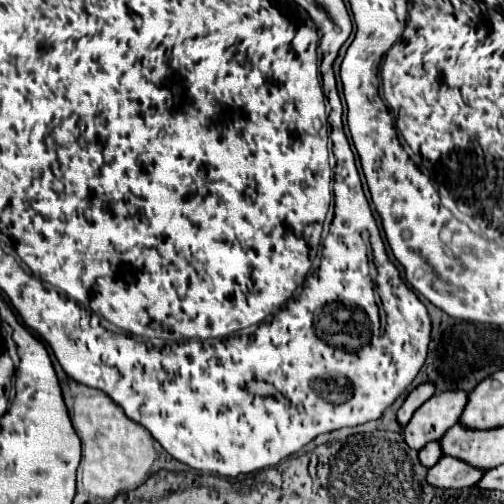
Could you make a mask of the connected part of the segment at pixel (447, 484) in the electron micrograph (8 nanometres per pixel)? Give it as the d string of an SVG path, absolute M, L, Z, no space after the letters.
M440 457L440 461L428 469L426 483L436 489L464 489L476 485L482 475L480 469L472 469L470 465L464 465L464 461Z

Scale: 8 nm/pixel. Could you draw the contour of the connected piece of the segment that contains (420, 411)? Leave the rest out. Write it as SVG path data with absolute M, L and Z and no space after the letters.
M444 391L430 397L422 407L416 409L410 423L404 427L402 435L410 449L422 449L430 441L438 441L446 429L456 425L460 419L460 409L464 409L468 393L464 391Z

